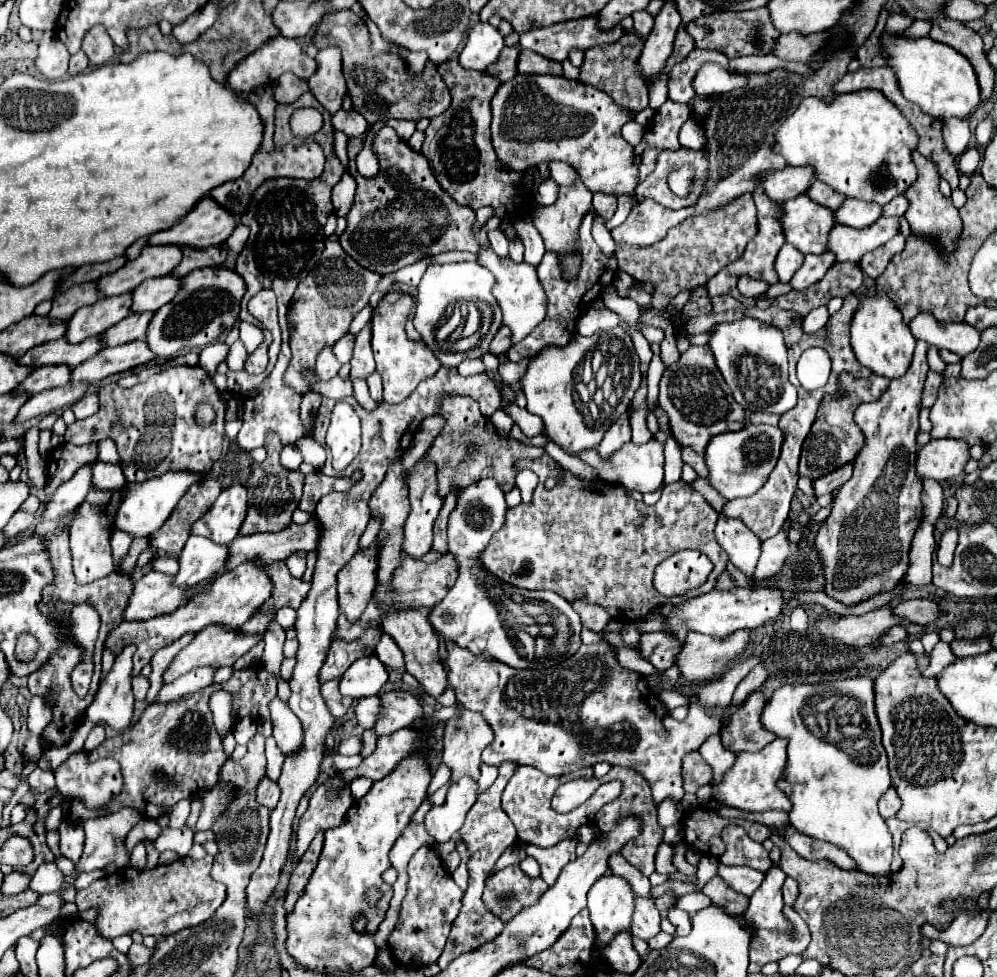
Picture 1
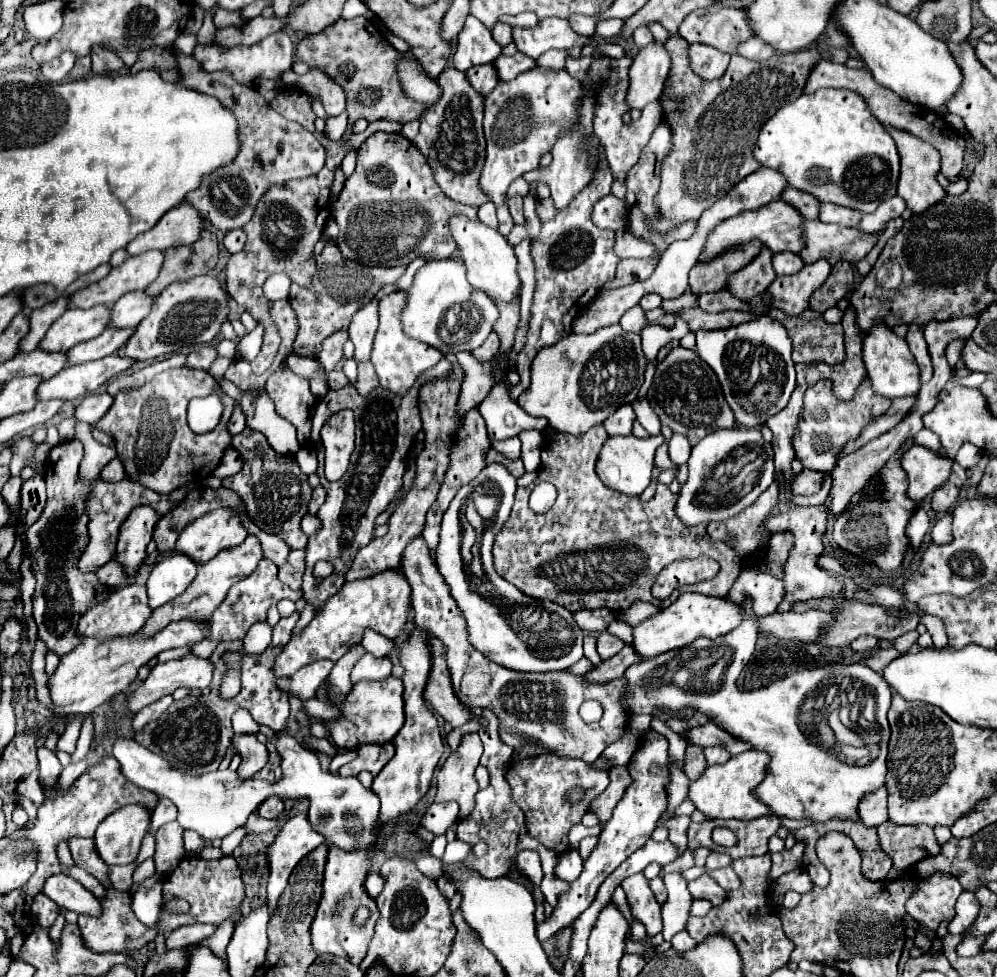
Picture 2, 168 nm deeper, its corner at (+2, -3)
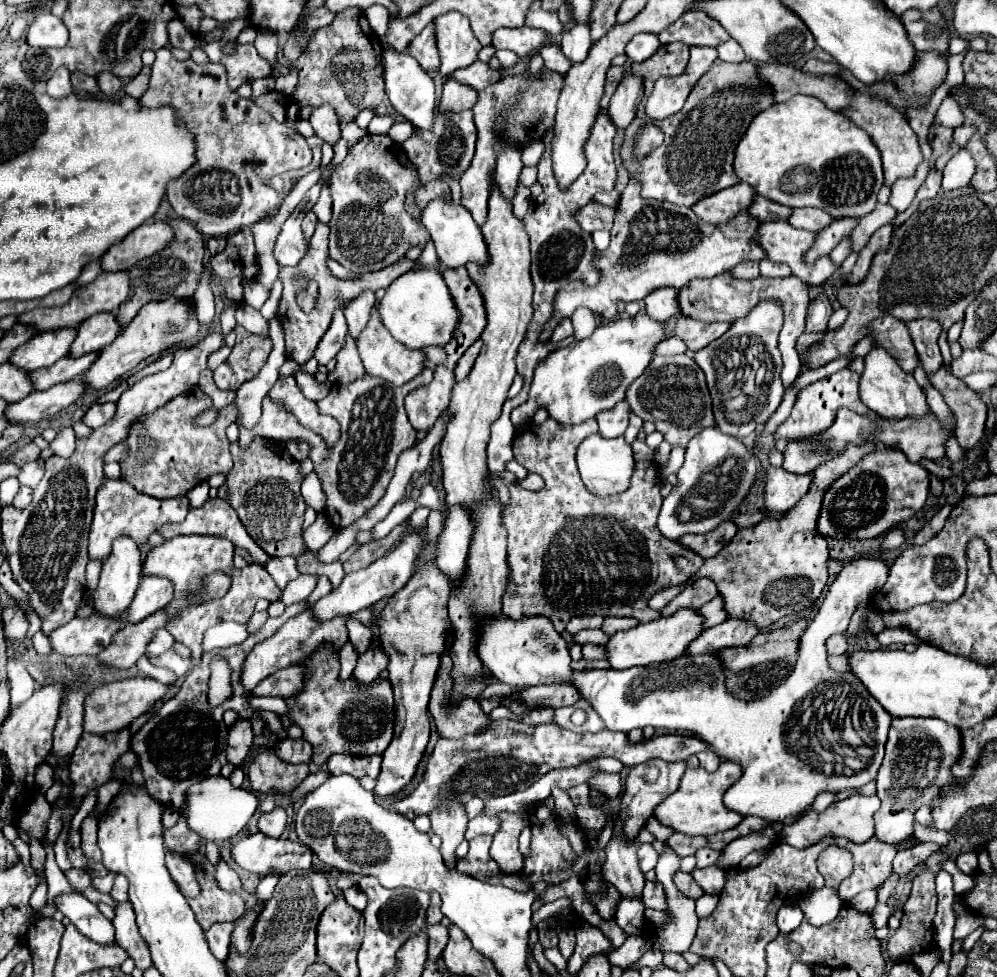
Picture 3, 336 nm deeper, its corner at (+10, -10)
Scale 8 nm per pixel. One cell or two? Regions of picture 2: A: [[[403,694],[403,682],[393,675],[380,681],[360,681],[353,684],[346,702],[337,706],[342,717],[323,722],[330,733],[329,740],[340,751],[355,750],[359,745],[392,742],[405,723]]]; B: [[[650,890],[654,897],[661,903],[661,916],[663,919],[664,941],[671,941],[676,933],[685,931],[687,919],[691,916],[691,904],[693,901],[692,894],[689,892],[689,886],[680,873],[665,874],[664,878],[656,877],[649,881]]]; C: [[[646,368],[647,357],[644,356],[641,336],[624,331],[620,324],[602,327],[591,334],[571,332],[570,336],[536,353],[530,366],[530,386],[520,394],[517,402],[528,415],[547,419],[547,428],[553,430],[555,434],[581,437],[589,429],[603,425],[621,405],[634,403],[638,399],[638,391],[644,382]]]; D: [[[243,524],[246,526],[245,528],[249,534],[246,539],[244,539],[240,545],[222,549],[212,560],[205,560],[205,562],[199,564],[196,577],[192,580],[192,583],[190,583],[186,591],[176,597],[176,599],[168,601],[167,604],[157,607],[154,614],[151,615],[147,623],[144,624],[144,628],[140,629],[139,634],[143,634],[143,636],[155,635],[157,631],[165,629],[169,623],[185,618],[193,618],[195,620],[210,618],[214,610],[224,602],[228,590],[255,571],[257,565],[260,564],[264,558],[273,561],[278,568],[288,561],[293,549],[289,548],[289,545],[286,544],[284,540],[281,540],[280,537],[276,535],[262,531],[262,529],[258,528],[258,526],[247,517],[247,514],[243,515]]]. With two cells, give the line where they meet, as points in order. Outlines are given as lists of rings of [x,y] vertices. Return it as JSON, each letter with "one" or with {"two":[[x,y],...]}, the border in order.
{"A":"one","B":{"two":[[663,878],[666,899],[662,904]]},"C":"one","D":{"two":[[249,534],[253,534],[259,541],[264,557]]}}

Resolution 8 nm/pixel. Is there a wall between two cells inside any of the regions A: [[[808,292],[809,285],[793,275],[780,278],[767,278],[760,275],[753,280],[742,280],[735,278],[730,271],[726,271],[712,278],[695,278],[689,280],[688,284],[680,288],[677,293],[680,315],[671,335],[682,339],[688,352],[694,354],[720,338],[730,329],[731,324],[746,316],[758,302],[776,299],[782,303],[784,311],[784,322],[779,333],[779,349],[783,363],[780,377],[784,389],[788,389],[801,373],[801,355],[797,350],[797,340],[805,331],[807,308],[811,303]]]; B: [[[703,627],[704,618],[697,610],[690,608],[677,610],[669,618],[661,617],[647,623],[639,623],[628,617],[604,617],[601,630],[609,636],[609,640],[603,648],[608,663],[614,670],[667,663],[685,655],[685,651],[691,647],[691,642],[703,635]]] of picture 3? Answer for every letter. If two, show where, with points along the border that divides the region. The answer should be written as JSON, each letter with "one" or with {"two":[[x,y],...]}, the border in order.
{"A":{"two":[[680,314],[702,321],[727,321],[730,324]]},"B":{"two":[[638,624],[627,629],[615,631],[609,636]]}}

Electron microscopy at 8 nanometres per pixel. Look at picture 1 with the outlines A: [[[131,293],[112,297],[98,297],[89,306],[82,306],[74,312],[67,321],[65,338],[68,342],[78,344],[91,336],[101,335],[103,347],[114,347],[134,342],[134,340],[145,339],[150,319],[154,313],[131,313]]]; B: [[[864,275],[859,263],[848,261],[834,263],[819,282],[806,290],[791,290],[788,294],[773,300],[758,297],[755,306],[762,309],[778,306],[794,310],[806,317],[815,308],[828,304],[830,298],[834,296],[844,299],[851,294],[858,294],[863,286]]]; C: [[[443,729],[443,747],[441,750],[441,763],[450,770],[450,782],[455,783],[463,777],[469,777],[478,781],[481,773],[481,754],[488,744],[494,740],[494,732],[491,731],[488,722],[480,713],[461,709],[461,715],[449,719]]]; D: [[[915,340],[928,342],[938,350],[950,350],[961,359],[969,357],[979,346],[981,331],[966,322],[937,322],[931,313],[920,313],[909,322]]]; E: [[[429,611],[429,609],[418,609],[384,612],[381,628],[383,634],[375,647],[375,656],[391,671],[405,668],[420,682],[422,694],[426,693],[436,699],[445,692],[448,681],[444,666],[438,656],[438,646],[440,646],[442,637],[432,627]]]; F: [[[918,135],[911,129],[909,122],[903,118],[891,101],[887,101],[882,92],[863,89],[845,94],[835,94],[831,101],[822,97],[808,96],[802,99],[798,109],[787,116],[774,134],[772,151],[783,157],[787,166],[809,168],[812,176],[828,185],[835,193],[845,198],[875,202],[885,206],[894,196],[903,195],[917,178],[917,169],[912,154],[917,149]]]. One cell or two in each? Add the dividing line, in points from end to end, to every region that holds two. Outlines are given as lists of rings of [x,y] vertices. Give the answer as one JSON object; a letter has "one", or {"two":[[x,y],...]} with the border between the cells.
{"A":{"two":[[131,313],[109,327],[101,335]]},"B":"one","C":"one","D":"one","E":{"two":[[383,633],[386,632],[401,651],[404,667]]},"F":"one"}

